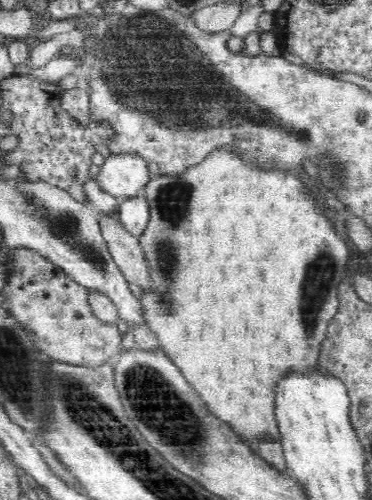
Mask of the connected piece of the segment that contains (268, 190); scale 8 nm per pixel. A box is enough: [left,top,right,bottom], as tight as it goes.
[137,152,350,454]

